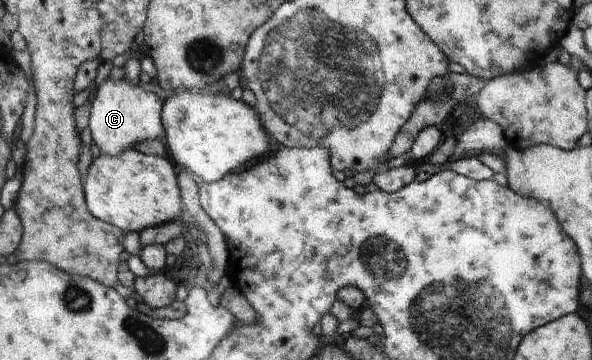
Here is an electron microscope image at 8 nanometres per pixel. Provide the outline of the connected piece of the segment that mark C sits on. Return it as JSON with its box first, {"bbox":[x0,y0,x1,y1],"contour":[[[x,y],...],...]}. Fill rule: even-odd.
{"bbox":[87,79,164,155],"contour":[[[105,79],[97,87],[87,128],[89,141],[95,142],[101,153],[116,155],[132,148],[132,144],[163,139],[164,128],[161,120],[163,98],[158,93],[150,93],[129,79]]]}

